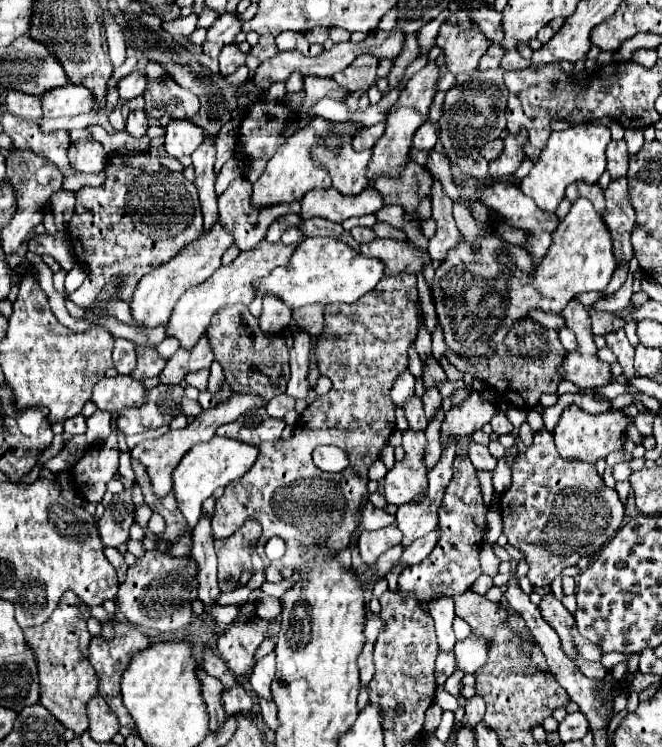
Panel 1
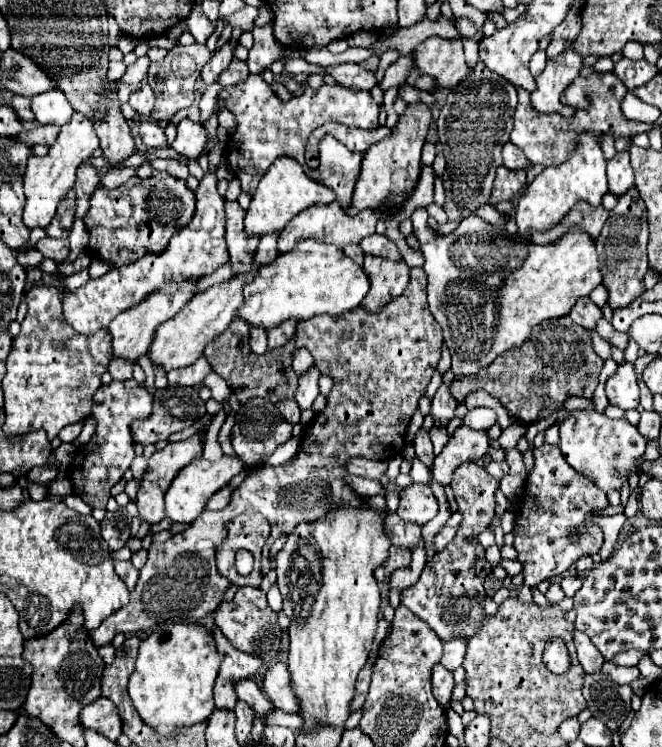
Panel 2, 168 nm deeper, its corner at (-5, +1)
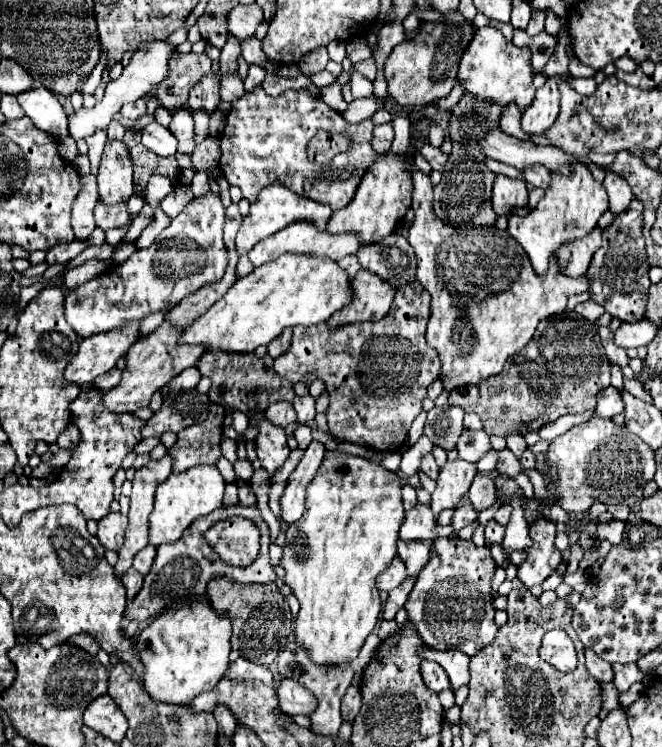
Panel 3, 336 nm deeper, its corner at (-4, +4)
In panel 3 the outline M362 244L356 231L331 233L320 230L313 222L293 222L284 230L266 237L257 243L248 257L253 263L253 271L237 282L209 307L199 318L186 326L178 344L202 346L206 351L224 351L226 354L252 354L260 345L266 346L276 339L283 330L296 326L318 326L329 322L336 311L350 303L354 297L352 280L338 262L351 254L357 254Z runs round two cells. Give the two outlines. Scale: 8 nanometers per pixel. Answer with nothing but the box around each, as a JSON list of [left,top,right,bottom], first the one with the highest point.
[[248,222,362,267],[178,254,353,354]]

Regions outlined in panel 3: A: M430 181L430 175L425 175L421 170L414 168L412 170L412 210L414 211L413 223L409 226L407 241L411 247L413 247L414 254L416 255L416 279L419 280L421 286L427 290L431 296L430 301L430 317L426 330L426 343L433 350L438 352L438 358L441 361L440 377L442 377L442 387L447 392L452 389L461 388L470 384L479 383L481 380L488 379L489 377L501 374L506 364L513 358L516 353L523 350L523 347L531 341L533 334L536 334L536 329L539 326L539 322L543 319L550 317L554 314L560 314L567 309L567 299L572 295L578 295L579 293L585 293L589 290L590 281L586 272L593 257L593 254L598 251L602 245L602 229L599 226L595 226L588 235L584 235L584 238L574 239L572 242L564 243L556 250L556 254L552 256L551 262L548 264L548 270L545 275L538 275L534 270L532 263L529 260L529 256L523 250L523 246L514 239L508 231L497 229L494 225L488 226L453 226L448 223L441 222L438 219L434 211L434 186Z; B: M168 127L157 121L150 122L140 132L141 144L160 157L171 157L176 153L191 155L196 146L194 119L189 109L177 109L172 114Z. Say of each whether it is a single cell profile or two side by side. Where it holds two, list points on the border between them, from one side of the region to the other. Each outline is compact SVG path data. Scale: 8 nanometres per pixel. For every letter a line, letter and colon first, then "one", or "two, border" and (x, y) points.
A: two, border (555, 254), (561, 270), (565, 274), (570, 277), (585, 275)
B: two, border (168, 127), (168, 130), (176, 139), (178, 151)

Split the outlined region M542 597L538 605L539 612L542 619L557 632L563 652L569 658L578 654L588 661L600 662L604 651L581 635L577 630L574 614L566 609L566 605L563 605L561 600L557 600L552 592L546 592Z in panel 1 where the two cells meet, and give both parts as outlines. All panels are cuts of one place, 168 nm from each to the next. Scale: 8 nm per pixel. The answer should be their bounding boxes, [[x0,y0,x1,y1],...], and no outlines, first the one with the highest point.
[[538,592,577,658],[570,624,604,662]]

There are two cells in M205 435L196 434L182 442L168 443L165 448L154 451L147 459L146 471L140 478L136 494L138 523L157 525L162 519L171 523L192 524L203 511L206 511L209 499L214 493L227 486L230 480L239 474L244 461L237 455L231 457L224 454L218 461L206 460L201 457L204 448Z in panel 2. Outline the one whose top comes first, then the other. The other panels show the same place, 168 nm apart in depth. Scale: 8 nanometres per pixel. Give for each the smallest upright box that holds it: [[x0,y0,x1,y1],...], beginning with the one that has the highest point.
[[136,434,205,525],[164,454,245,524]]

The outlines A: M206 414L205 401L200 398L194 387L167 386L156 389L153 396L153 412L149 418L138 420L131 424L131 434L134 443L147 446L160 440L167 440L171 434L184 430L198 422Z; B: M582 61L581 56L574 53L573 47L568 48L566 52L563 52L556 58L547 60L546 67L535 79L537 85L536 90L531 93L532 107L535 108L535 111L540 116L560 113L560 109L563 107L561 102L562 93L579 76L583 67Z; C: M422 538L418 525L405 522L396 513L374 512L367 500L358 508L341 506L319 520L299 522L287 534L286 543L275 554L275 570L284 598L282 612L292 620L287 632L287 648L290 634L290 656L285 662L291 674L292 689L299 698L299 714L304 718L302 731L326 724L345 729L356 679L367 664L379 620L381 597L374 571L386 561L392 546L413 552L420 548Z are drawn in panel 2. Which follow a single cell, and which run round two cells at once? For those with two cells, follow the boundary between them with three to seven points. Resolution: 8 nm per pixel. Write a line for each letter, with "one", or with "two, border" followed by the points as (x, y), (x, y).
A: one
B: one
C: two, border (387, 514), (384, 520), (392, 545)

